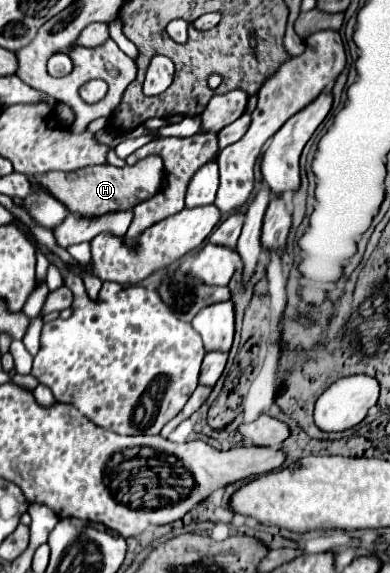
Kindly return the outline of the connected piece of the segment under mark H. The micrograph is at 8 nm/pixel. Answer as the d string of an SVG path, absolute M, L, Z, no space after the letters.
M150 155L135 163L133 167L113 167L113 165L93 165L71 173L51 171L45 175L31 177L33 185L45 187L53 197L57 197L71 213L85 215L105 215L111 211L127 211L145 199L151 199L161 190L164 174L163 160L158 155Z

